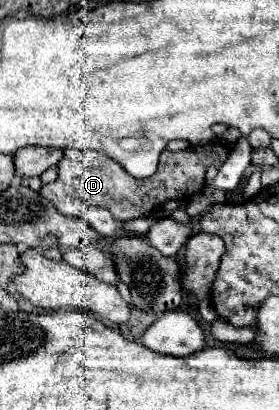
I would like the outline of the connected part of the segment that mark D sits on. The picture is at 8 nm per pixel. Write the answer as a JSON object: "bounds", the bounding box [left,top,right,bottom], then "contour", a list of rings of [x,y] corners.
{"bounds":[40,145,226,221],"contour":[[[210,145],[204,147],[188,147],[186,151],[172,153],[164,149],[160,153],[160,163],[156,175],[148,179],[134,179],[128,175],[116,161],[100,155],[98,151],[80,151],[80,149],[66,149],[62,161],[58,163],[58,179],[50,185],[42,185],[40,195],[54,203],[54,207],[63,215],[79,217],[86,207],[106,207],[118,221],[128,221],[142,217],[166,201],[172,199],[186,199],[198,193],[204,187],[204,175],[208,167],[220,167],[226,159],[222,149],[212,149]]]}

